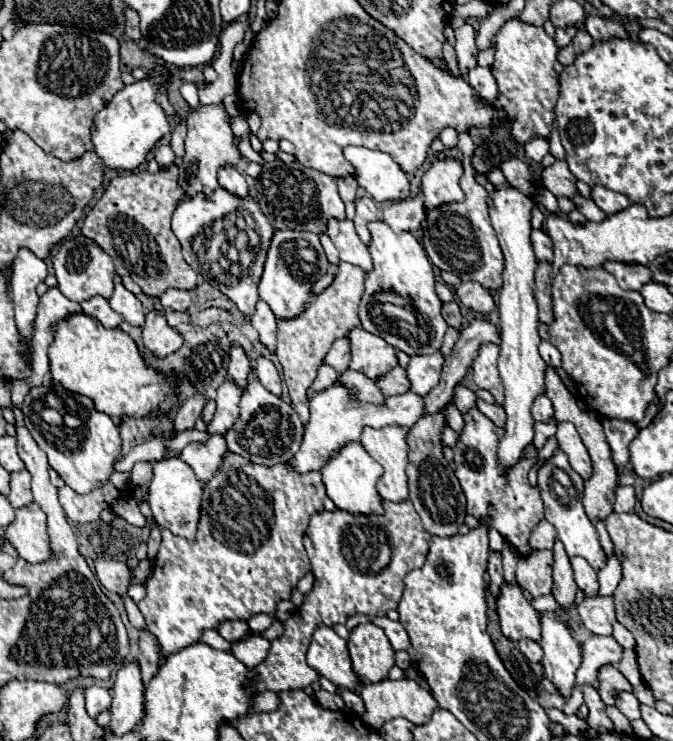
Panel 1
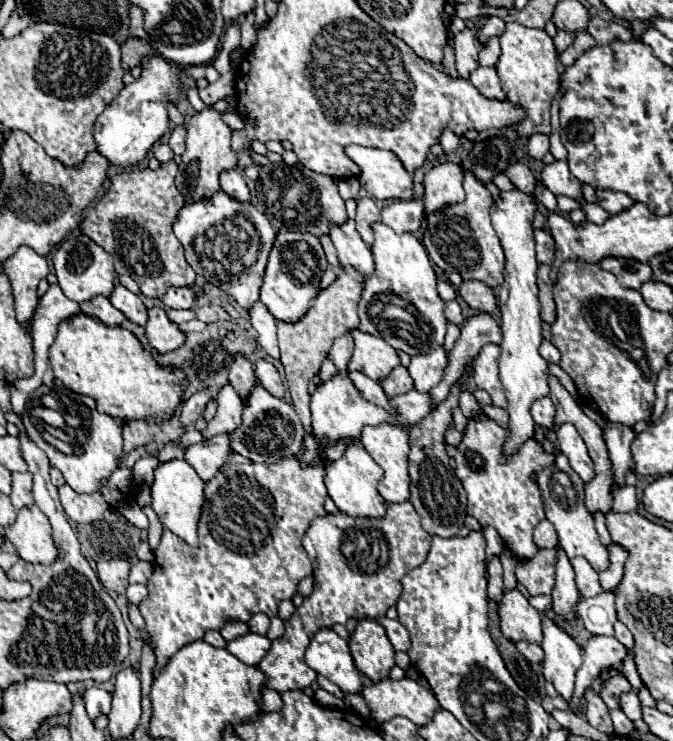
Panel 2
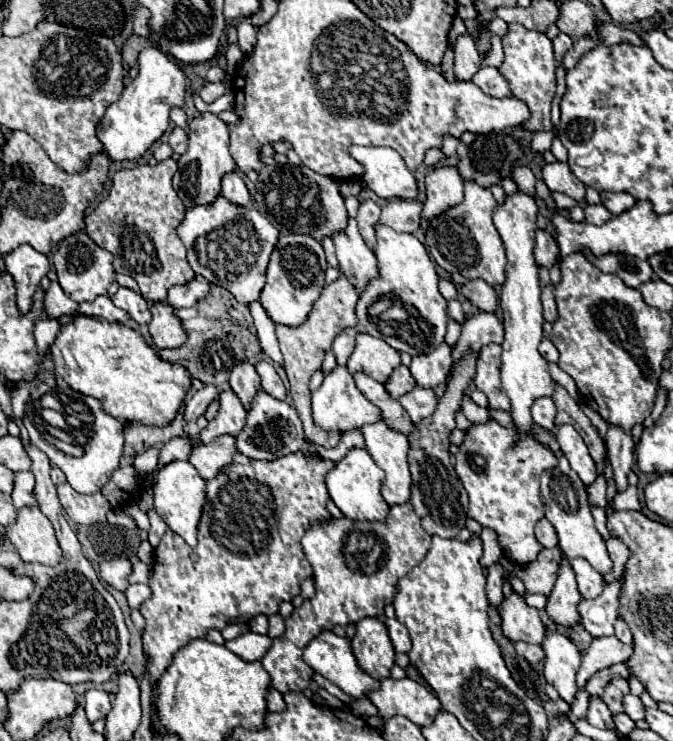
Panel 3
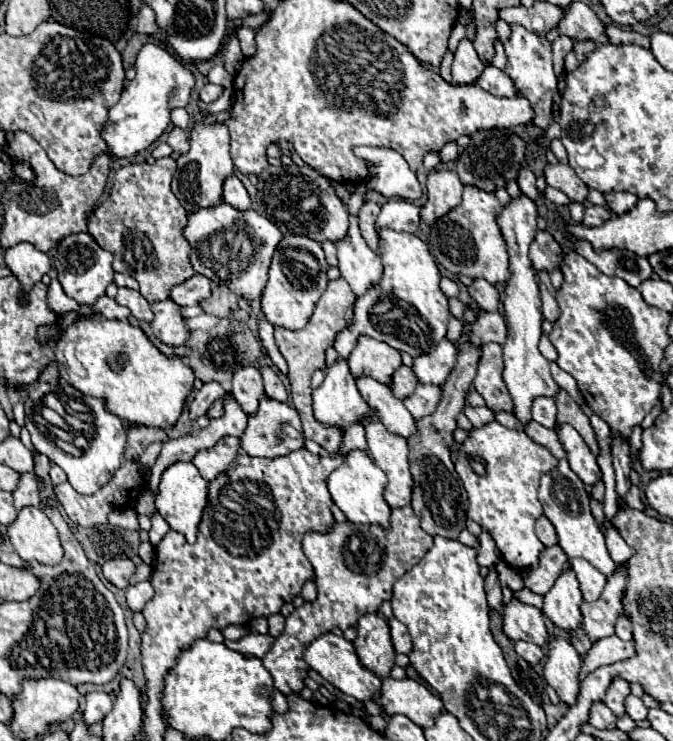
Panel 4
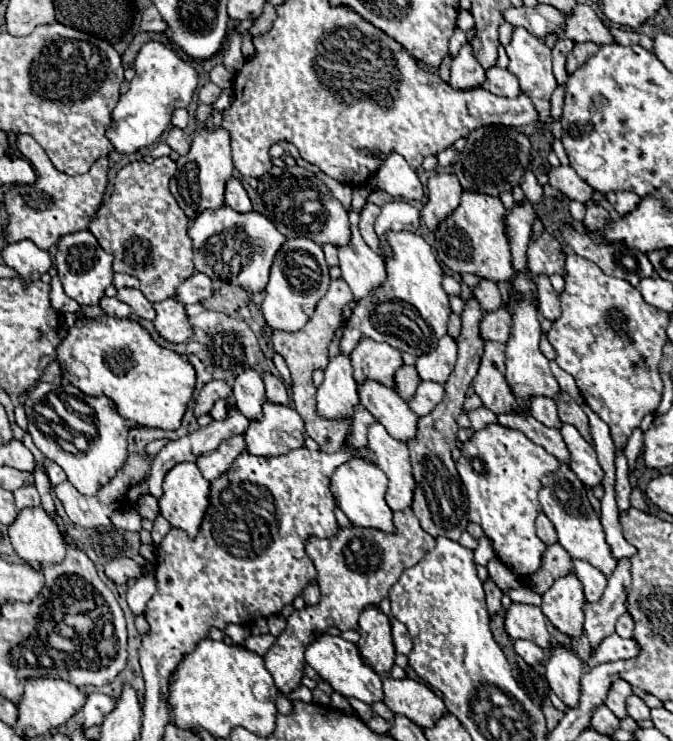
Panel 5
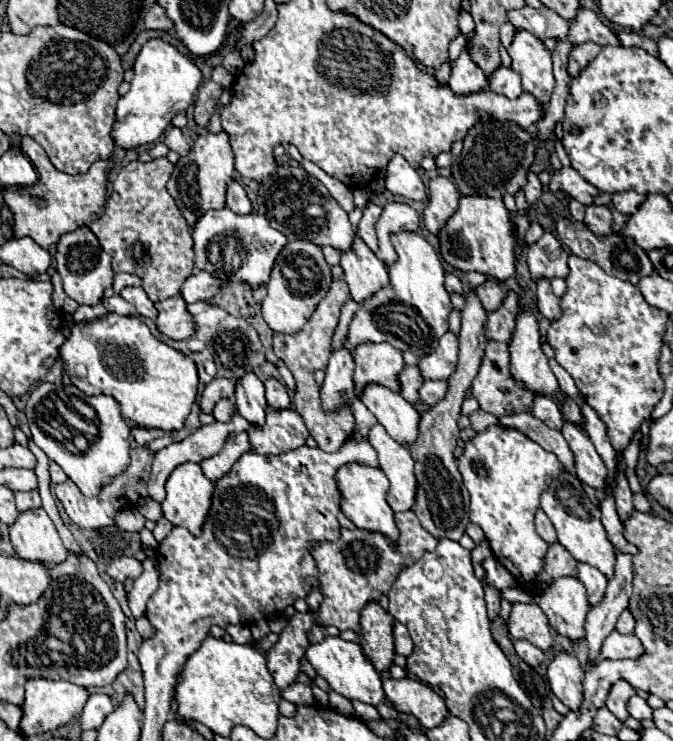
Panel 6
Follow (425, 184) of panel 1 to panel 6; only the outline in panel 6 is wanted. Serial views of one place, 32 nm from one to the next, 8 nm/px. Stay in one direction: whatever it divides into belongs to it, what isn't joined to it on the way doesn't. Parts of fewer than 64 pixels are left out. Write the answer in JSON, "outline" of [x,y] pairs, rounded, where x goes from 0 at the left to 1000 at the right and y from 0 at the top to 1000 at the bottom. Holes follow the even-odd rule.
{"outline":[[[642,240],[639,243],[639,270],[630,281],[627,297],[636,313],[651,316],[666,294],[681,283],[681,254],[669,240]]]}

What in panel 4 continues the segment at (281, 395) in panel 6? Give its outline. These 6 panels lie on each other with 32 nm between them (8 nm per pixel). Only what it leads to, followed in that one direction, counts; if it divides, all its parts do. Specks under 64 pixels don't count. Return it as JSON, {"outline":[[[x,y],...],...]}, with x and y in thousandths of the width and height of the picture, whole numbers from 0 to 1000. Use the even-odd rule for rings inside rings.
{"outline":[[[389,494],[389,497],[386,497],[386,505],[389,505],[389,510],[392,510],[395,534],[404,537],[404,540],[413,540],[413,543],[425,543],[425,540],[428,540],[428,532],[425,532],[425,524],[422,524],[419,513],[416,513],[398,494]]]}

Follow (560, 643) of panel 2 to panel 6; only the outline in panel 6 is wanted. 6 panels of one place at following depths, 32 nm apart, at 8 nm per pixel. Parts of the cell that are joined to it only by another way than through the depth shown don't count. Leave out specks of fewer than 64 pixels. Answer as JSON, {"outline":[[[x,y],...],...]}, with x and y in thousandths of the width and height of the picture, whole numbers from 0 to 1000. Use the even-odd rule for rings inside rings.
{"outline":[[[832,880],[814,899],[817,928],[844,958],[859,958],[865,950],[865,915],[868,904],[862,901],[859,891],[838,880]]]}

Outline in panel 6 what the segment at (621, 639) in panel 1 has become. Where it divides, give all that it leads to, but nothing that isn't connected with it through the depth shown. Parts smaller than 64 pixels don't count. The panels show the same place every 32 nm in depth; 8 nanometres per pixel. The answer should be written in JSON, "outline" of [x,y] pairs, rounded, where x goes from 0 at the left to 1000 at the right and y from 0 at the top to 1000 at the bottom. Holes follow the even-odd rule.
{"outline":[[[933,821],[921,829],[918,842],[915,842],[915,850],[918,850],[918,853],[924,853],[924,856],[930,856],[930,853],[939,853],[939,850],[942,850],[942,831],[936,829],[936,823],[933,823]]]}

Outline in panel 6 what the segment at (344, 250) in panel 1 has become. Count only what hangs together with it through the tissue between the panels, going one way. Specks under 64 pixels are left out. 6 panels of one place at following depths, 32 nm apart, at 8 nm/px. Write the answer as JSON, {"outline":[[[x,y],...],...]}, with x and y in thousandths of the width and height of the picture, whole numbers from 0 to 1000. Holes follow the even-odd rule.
{"outline":[[[527,281],[520,286],[520,298],[527,313],[526,335],[520,340],[505,343],[505,359],[511,362],[511,378],[520,389],[520,402],[532,410],[538,410],[544,402],[579,383],[574,359],[532,321],[529,302],[536,296],[539,282]]]}

